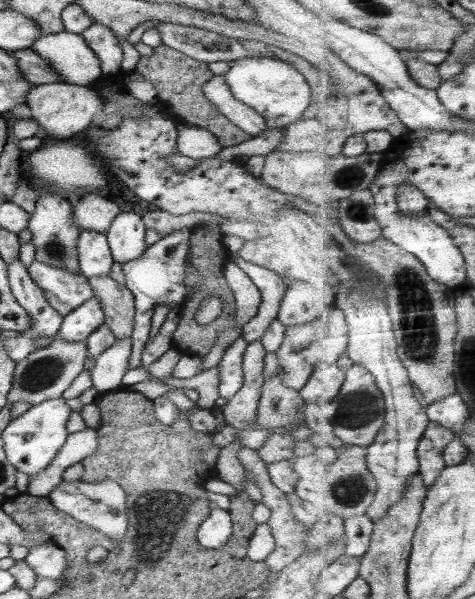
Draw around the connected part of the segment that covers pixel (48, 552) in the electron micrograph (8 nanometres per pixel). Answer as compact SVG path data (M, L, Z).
M46 542L29 547L24 561L35 571L37 576L55 579L64 583L67 569L67 560L64 550L54 542Z

